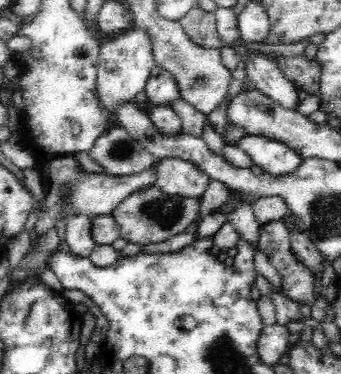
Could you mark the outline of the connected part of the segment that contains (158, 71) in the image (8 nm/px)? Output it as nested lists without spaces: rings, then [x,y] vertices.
[[[154,65],[144,90],[147,99],[143,107],[146,109],[161,107],[161,105],[170,107],[169,103],[173,103],[175,99],[180,97],[177,84],[171,74],[158,65]]]

